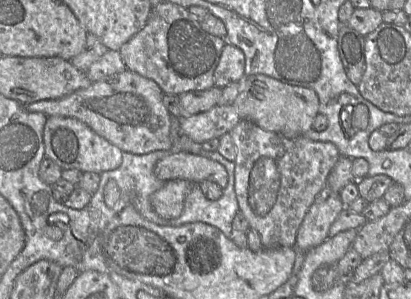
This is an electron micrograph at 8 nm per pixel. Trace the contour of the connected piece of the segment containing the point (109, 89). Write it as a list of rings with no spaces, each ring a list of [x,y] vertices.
[[[126,69],[62,98],[41,100],[24,107],[29,112],[40,112],[47,117],[78,119],[123,152],[147,154],[170,150],[173,146],[171,114],[163,102],[163,95],[155,81]]]

